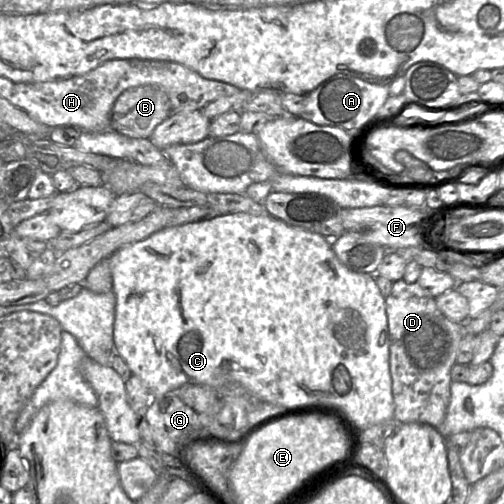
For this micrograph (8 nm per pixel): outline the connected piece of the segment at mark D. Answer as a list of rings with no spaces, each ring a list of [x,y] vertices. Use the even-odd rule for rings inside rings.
[[[403,279],[393,282],[391,293],[385,298],[385,307],[390,335],[389,365],[394,419],[398,424],[419,422],[438,428],[444,422],[450,402],[451,369],[457,363],[459,344],[466,335],[465,323],[448,319],[438,309],[434,297],[417,282],[406,283]]]

